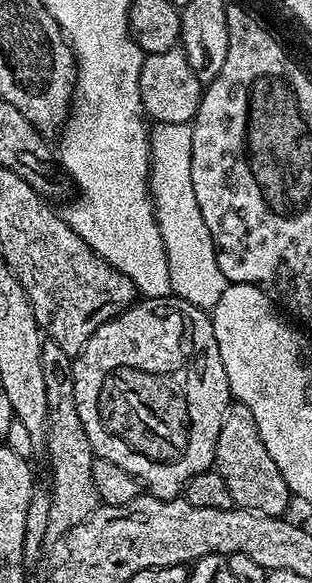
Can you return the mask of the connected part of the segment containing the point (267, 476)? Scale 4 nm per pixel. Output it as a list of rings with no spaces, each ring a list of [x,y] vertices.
[[[236,402],[229,407],[218,434],[214,468],[226,481],[235,507],[249,508],[251,512],[267,516],[283,517],[287,513],[284,511],[290,501],[288,483],[282,478],[282,470],[278,470],[274,458],[270,458],[270,450],[266,450],[260,437],[258,422],[254,422],[254,414],[250,414],[245,404]]]

